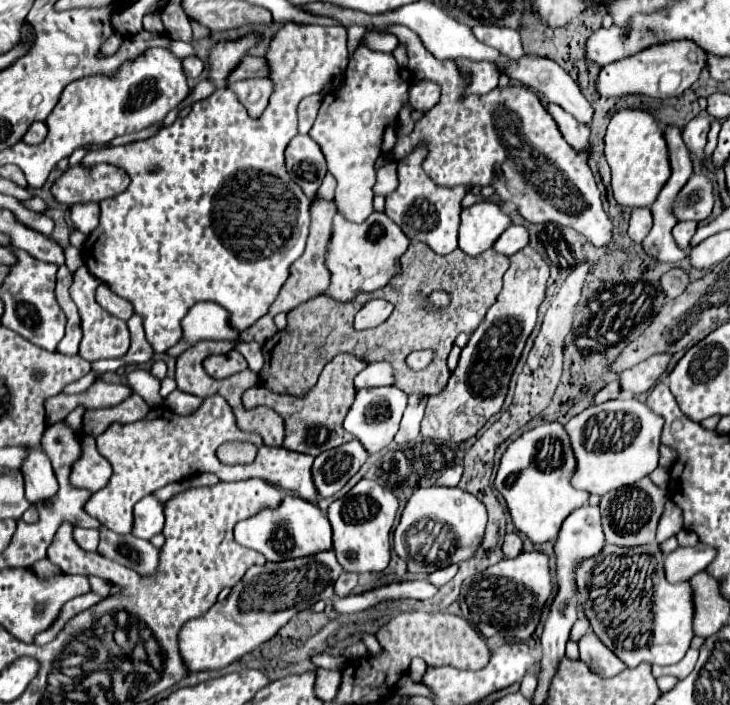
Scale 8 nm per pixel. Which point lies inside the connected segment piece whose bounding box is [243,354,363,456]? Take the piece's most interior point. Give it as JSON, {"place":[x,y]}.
{"place":[314,423]}

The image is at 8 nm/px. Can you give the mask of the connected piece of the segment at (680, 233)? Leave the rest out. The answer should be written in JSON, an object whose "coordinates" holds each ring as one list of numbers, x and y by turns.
{"coordinates":[[677,222,673,228,673,238,681,250,685,250,697,230,697,222]]}

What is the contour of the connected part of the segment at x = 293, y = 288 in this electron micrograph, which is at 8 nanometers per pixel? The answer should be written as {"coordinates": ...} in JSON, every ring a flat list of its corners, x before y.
{"coordinates":[[317,200,311,204,311,228,309,228,307,246,305,246,303,256,291,264,291,274,279,292,281,294,281,308,295,308,295,306,303,304,305,300,321,294,329,286,329,270,323,264,323,256,325,256,325,248,329,242,333,216,335,216,335,204,333,202]]}

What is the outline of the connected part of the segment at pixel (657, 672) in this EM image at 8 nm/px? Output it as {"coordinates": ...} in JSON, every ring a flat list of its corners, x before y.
{"coordinates":[[689,648,689,652,685,654,685,658,683,658,681,662,677,662,677,664,673,664,673,666,653,666,653,676,659,678,659,676,665,676,665,674,671,674,671,676,675,676,677,680,683,680,683,678,687,678,689,672,693,670,693,666,695,666,695,662,697,662,697,656,699,656,699,652,693,650,693,648]]}

